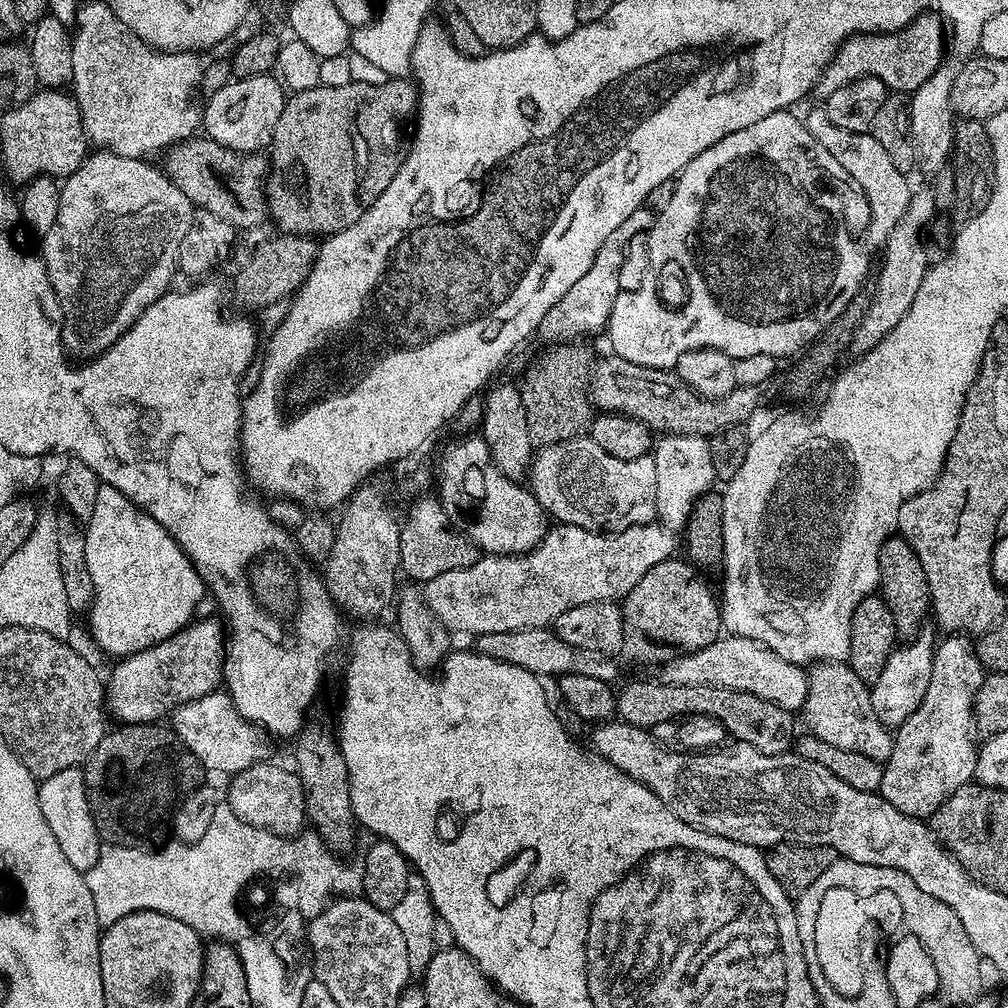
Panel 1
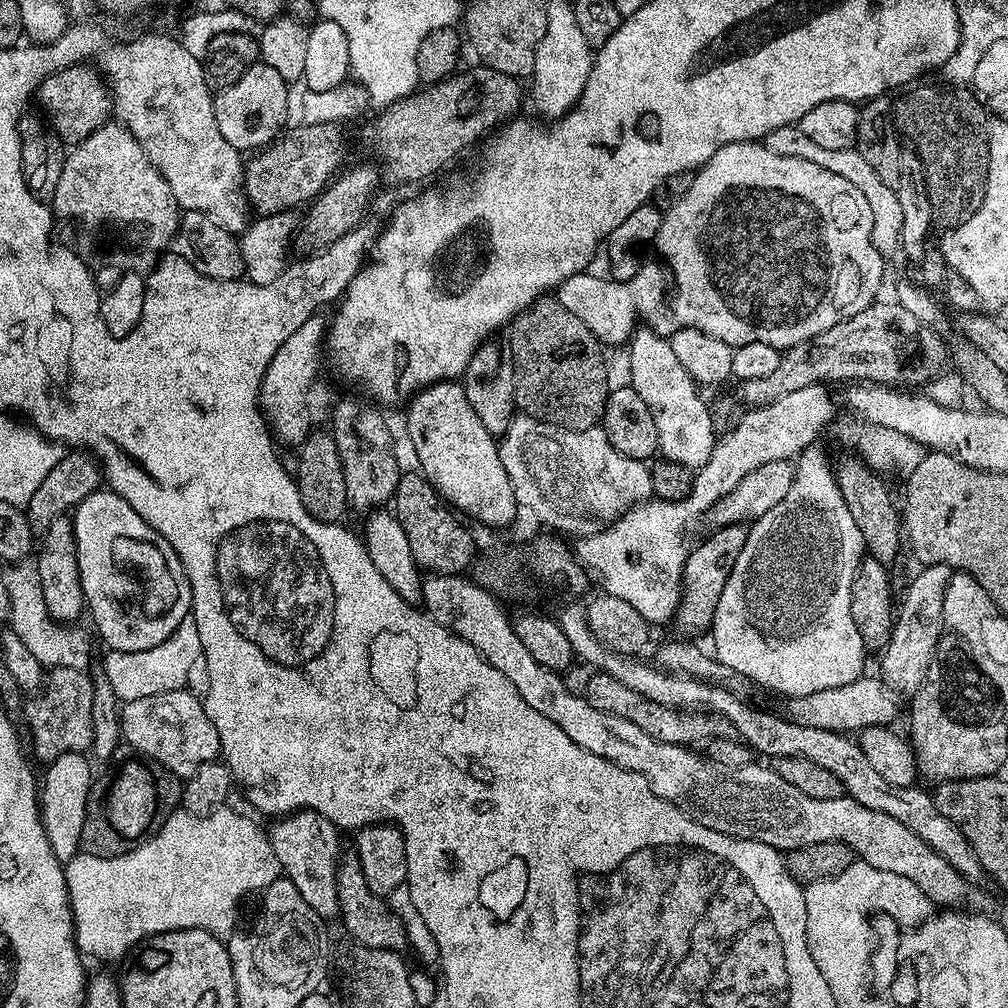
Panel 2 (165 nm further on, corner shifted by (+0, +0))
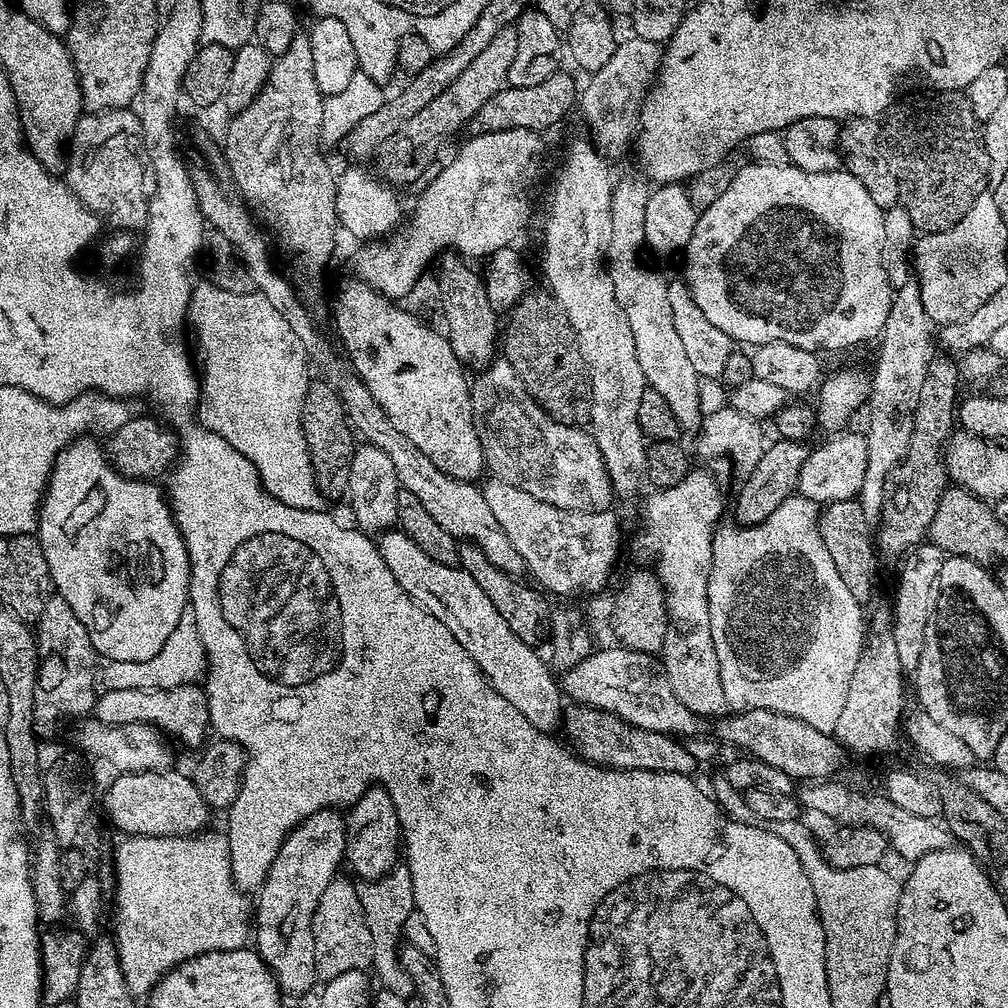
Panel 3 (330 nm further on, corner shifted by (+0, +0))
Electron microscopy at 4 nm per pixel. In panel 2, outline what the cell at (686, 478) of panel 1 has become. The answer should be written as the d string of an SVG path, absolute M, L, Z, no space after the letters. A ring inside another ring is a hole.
M640 326L633 331L627 345L628 372L632 375L630 386L638 398L646 402L650 418L654 418L654 427L658 429L659 455L670 462L698 470L710 458L718 435L711 425L709 405L700 397L701 389L686 366L678 362L671 343L659 334L648 326Z

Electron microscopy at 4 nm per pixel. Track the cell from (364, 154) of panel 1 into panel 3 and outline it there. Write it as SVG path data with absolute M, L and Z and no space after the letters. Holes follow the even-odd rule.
M567 71L555 72L546 82L538 82L538 86L526 86L514 88L506 86L490 102L486 102L474 117L475 123L480 123L481 129L489 132L501 132L502 130L530 130L541 134L547 133L547 128L552 128L564 115L567 114L578 100L578 82L572 76L567 76Z

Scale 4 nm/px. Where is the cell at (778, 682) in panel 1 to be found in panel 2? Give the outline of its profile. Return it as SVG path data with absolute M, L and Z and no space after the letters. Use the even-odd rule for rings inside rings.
M871 674L859 676L846 686L838 686L834 690L826 690L809 696L794 696L787 701L787 715L792 720L831 732L856 734L874 725L891 725L891 720L900 712L901 701L883 679Z

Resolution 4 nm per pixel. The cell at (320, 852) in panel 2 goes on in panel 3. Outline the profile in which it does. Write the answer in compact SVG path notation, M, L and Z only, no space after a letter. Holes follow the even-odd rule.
M337 875L326 890L312 915L314 934L314 966L317 977L327 982L346 974L346 970L368 970L372 967L372 939L370 926L366 926L366 914L362 910L359 887L344 877Z

